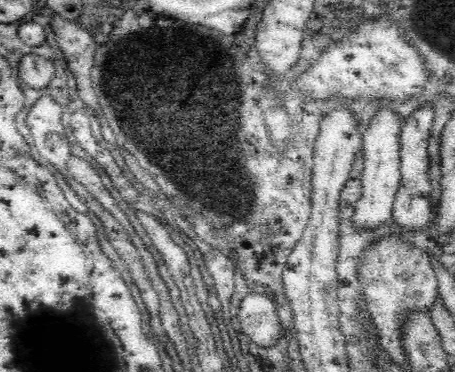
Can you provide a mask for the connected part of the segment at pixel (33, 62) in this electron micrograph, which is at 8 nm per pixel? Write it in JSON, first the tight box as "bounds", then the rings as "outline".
{"bounds":[16,54,54,90],"outline":[[[37,54],[22,56],[16,68],[16,72],[22,78],[24,84],[34,90],[46,88],[48,82],[52,80],[52,76],[54,76],[54,70],[52,61]]]}

